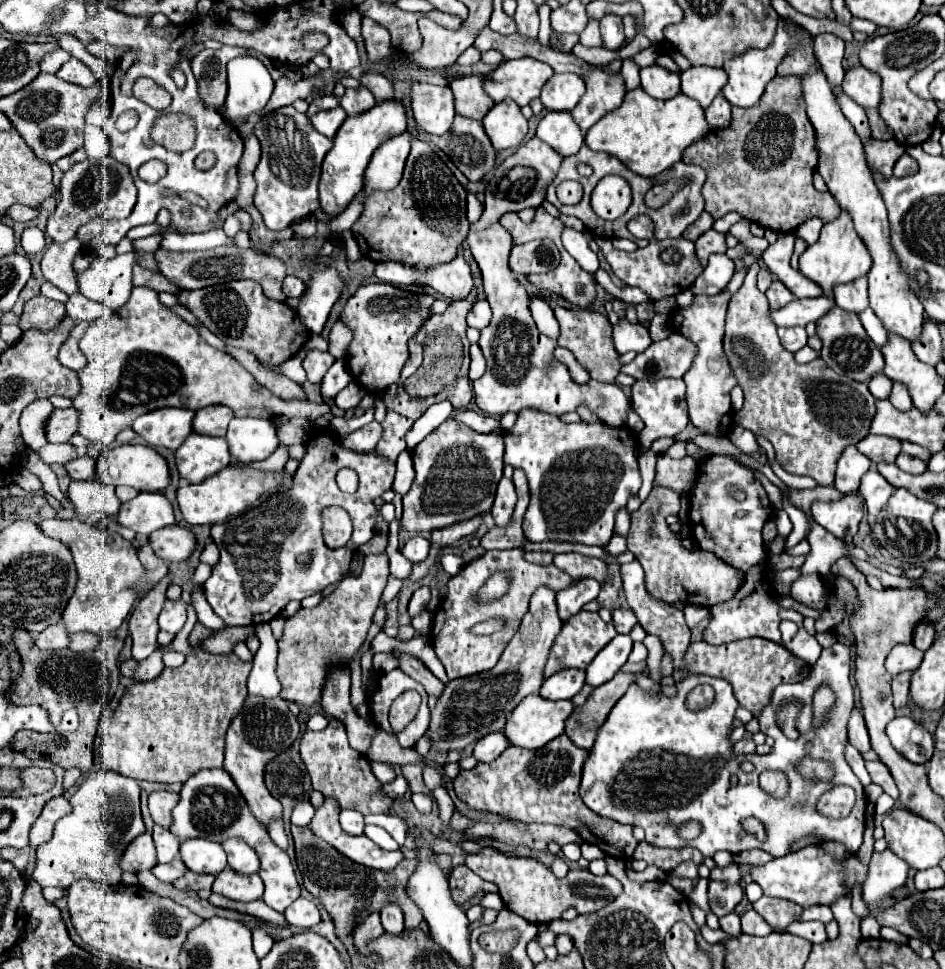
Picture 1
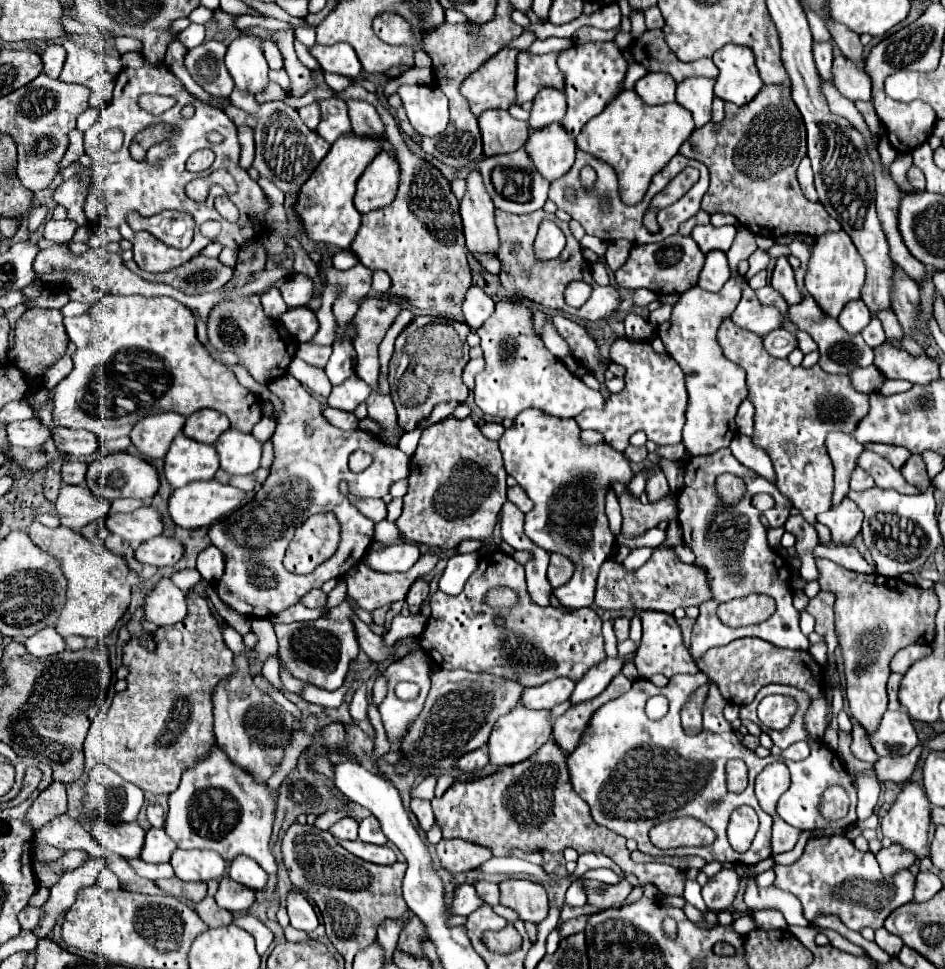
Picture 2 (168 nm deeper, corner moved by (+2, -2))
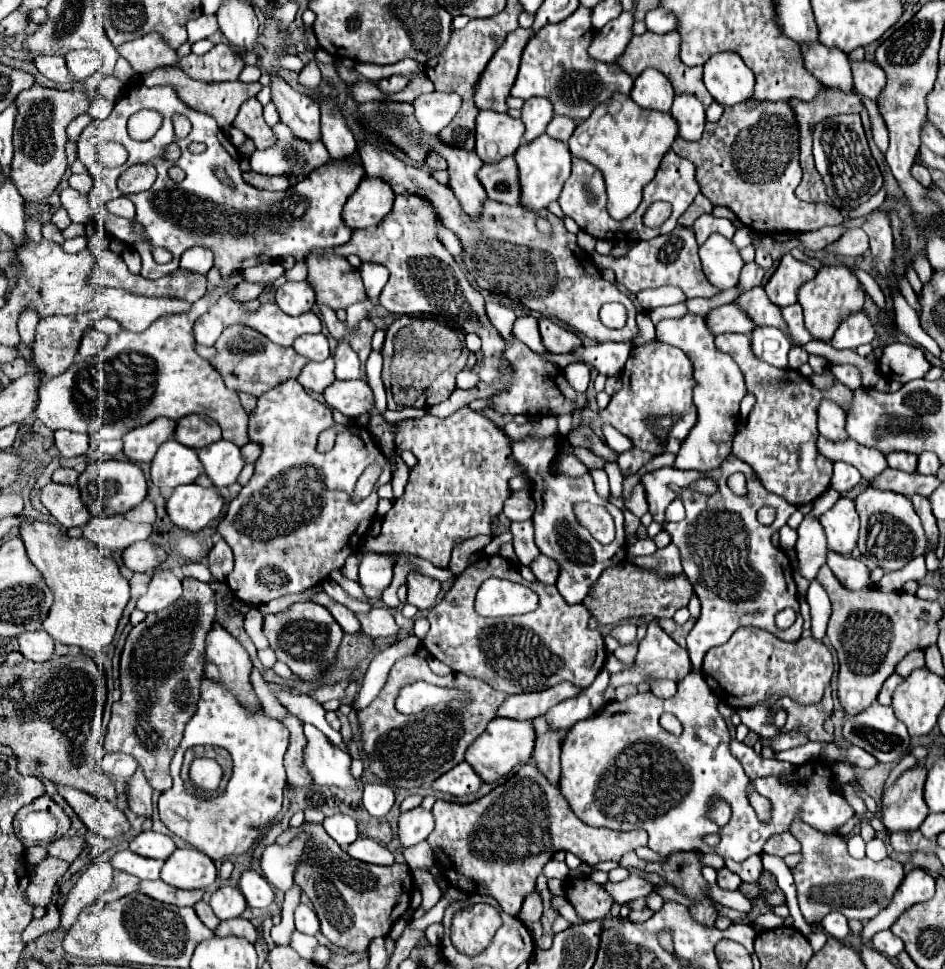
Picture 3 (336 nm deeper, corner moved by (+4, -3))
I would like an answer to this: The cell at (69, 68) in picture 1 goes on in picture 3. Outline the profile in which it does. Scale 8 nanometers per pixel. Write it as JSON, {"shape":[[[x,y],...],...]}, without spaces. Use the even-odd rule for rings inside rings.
{"shape":[[[78,49],[78,51],[68,51],[66,53],[66,65],[76,83],[82,83],[102,67],[102,57],[100,53],[92,49]]]}

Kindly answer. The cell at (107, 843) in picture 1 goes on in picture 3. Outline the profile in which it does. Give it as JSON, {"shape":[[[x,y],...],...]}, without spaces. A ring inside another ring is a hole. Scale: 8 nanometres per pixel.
{"shape":[[[108,753],[108,755],[104,755],[100,767],[110,777],[110,781],[116,789],[118,805],[122,809],[126,809],[128,807],[128,783],[138,767],[136,761],[124,753]]]}

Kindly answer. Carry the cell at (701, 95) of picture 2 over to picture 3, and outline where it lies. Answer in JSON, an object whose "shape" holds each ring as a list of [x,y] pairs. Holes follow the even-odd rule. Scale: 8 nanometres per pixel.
{"shape":[[[692,93],[676,95],[670,113],[678,121],[682,139],[698,141],[702,137],[704,123],[706,123],[706,113],[704,113],[704,105],[698,97],[694,97]]]}

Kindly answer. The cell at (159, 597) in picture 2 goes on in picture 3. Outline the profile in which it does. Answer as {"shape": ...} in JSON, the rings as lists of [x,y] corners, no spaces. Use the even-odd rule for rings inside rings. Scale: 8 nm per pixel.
{"shape":[[[156,571],[148,591],[144,597],[138,599],[138,609],[148,613],[158,613],[166,607],[170,607],[178,597],[182,595],[182,583],[172,571]]]}

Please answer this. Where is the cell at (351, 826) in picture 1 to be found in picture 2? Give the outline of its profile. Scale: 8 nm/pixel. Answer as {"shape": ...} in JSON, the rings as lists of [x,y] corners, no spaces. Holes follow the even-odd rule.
{"shape":[[[346,816],[330,826],[330,834],[336,836],[338,840],[356,840],[358,838],[358,822],[354,818]]]}

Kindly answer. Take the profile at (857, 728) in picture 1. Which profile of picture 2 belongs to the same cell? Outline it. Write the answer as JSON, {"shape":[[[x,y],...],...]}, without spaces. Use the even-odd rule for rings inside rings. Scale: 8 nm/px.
{"shape":[[[854,724],[852,728],[852,754],[862,760],[862,762],[868,762],[868,764],[876,764],[878,762],[878,754],[874,752],[874,748],[870,748],[870,742],[868,742],[868,736],[864,732],[864,728],[860,724]]]}

